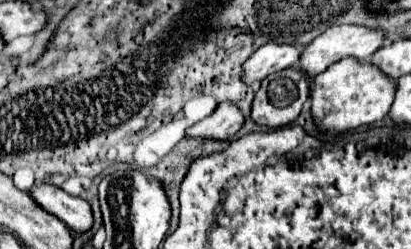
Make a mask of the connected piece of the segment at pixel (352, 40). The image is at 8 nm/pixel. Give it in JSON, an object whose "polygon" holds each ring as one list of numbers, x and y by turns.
{"polygon":[[334,25,328,27,322,35,318,35,314,41,310,41,300,55,300,61,296,63,296,67,308,77,314,79,318,73,326,71,328,65,344,59,344,57,352,57,358,61,370,61,372,53,382,45,384,33,382,31,374,31,368,27,358,27,358,25]]}

